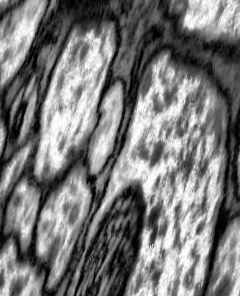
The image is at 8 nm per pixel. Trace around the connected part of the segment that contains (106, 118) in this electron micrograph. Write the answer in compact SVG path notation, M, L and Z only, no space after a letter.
M115 80L107 86L103 94L103 100L99 106L99 124L85 150L87 174L91 178L103 172L107 160L115 152L123 114L125 114L125 90L123 90L123 82Z

